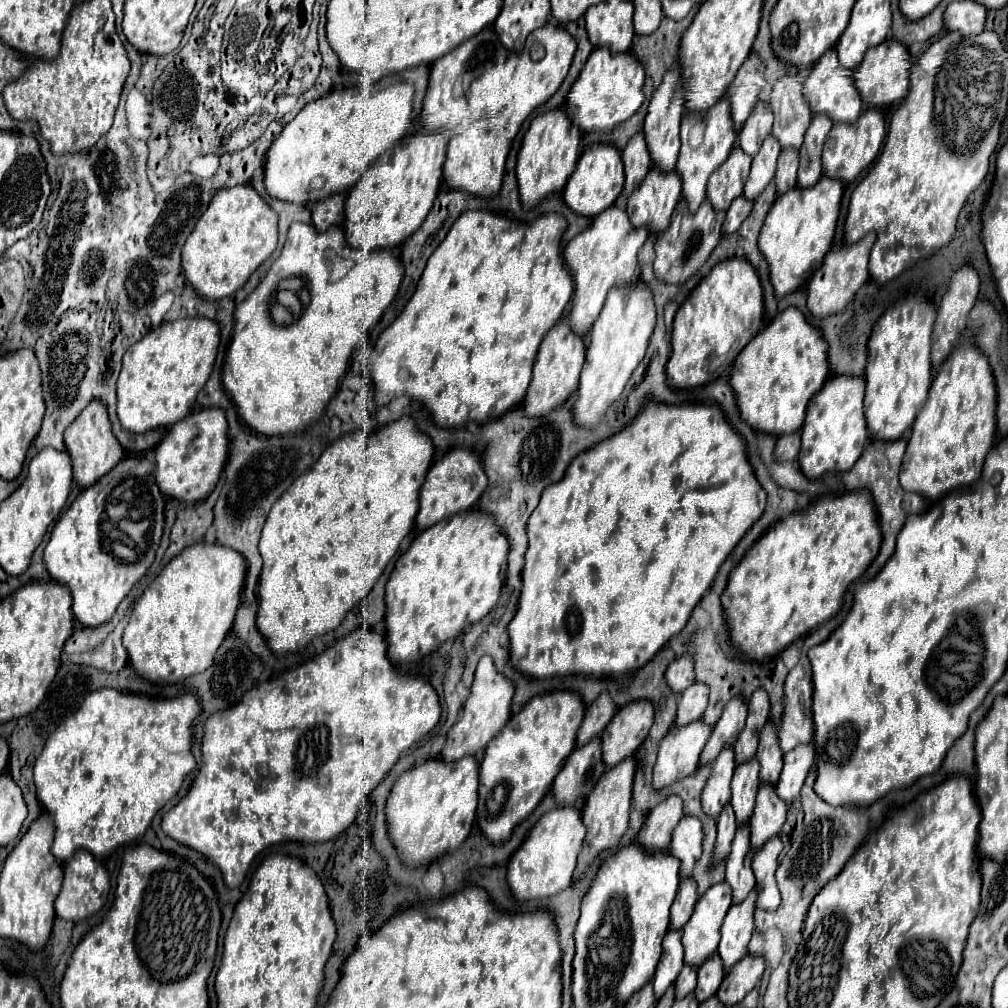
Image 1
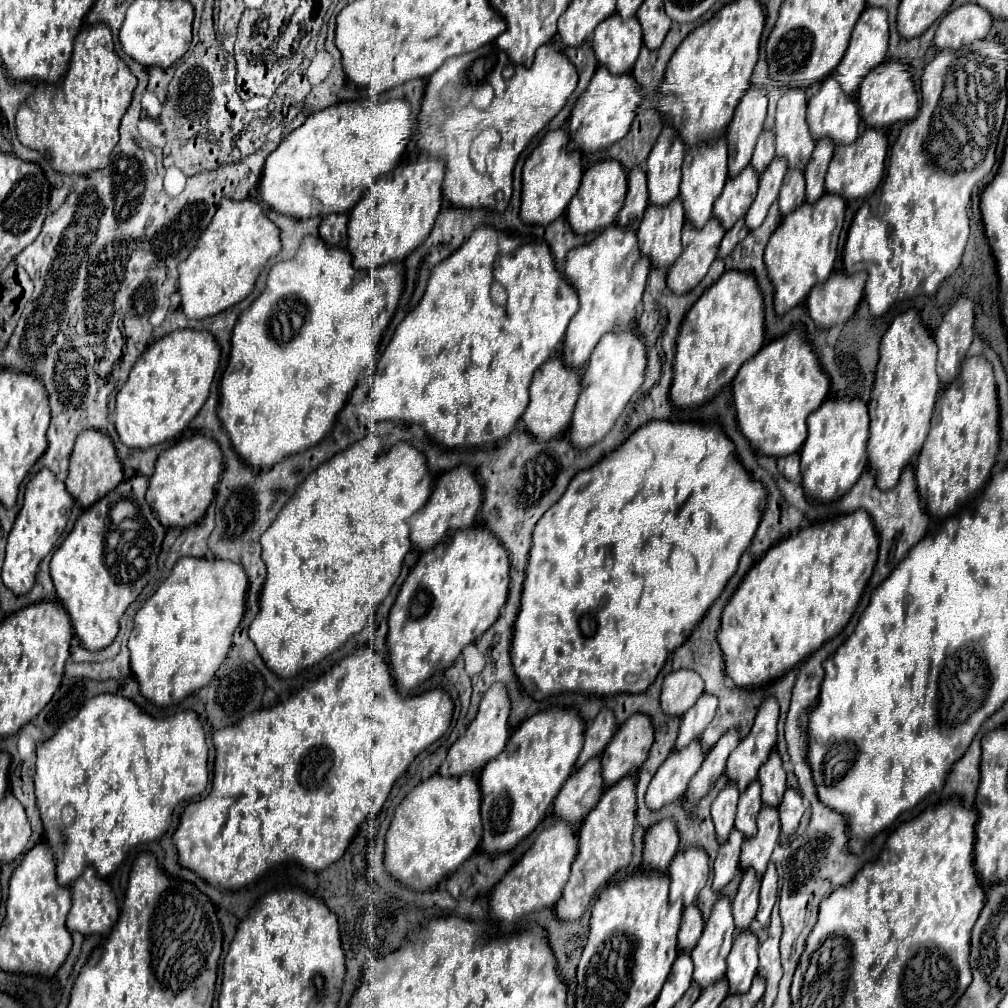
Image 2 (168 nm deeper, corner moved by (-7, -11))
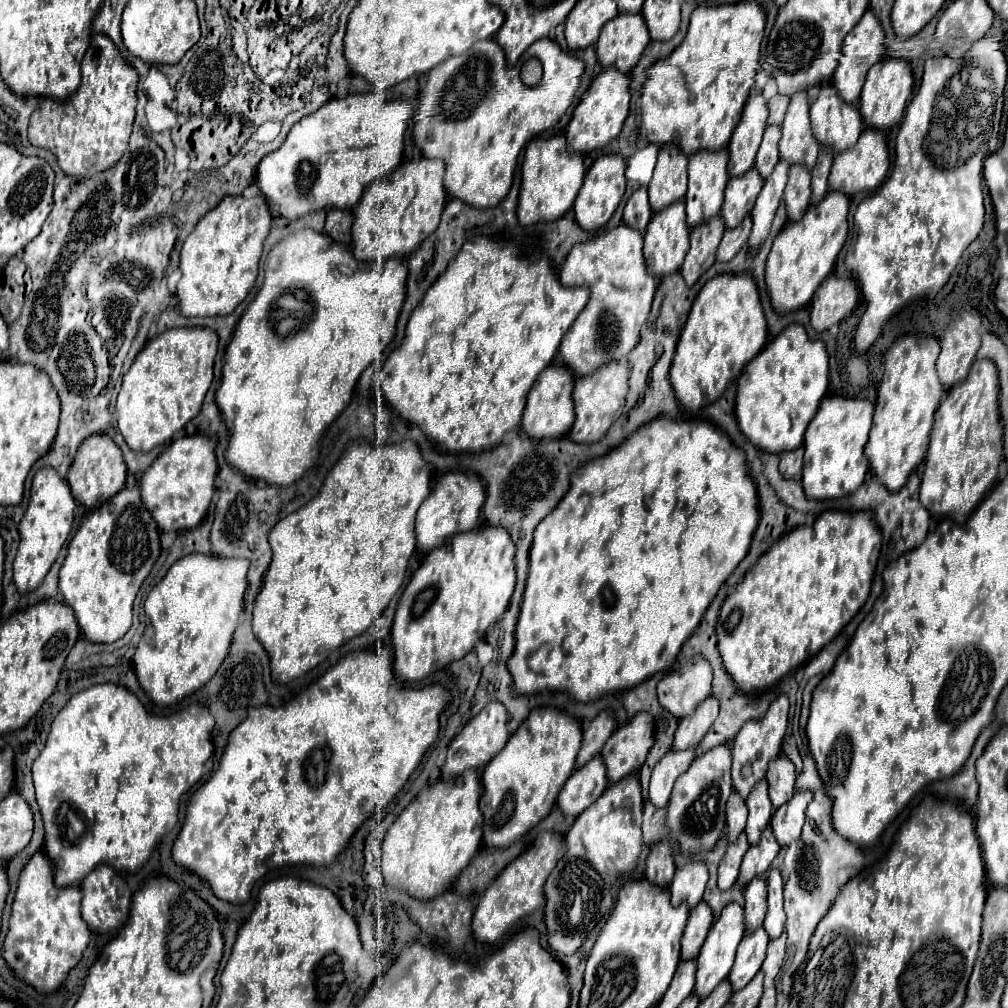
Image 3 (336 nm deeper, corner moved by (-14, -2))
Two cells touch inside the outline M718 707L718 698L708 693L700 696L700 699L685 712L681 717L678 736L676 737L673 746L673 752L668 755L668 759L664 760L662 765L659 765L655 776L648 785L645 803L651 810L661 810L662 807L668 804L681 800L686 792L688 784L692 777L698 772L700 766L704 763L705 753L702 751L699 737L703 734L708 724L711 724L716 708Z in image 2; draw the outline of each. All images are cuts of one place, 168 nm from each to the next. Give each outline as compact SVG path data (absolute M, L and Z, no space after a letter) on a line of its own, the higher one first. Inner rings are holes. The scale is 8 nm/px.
M708 693L700 696L700 699L685 712L681 717L678 736L676 737L673 751L684 748L692 740L699 739L708 724L711 724L716 708L718 707L718 698Z
M699 739L692 740L692 743L687 744L681 750L673 751L671 755L668 755L668 759L664 760L662 765L659 765L655 776L653 776L648 785L645 795L647 807L655 811L661 810L662 807L681 800L692 777L704 763L704 758L705 753L702 751Z

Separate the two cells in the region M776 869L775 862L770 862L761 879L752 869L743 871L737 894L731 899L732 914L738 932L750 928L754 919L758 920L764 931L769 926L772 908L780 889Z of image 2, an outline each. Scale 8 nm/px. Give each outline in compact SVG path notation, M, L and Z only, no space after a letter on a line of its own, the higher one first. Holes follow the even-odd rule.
M770 862L766 873L762 875L759 888L759 909L755 919L758 920L758 924L762 926L764 931L770 924L772 908L775 906L776 897L780 889L778 884L779 874L776 869L775 862Z
M752 869L743 871L740 885L734 899L731 899L732 914L737 931L750 928L759 909L759 879Z

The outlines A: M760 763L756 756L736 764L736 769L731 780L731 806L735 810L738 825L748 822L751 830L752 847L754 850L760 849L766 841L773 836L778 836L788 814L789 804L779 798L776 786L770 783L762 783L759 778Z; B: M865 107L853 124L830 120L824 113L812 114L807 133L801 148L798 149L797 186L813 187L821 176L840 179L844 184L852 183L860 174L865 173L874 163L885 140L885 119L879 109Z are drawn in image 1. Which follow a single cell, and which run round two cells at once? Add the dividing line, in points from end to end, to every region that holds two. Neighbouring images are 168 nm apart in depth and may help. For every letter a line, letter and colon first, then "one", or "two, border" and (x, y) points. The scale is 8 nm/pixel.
A: two, border (762, 783), (757, 789), (754, 807), (748, 821)
B: two, border (834, 123), (826, 136), (821, 152), (824, 175)

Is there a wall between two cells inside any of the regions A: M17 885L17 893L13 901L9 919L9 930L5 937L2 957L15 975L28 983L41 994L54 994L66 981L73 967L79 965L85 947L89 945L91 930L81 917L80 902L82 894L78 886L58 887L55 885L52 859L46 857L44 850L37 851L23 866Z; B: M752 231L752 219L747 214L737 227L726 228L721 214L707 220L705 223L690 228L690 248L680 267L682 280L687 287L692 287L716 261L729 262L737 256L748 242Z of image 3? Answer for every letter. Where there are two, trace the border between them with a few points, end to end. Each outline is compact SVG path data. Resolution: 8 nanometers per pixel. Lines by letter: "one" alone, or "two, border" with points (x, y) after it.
A: one
B: two, border (726, 228), (716, 248), (716, 260)

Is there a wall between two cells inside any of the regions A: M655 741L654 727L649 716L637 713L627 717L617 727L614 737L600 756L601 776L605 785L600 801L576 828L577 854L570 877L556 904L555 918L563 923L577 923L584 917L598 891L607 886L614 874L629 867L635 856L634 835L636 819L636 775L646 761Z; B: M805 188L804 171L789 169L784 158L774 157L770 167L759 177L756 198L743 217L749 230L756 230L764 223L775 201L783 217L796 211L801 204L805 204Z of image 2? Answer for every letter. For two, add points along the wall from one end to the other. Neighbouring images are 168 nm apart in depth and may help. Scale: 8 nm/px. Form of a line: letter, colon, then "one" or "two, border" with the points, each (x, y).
A: two, border (635, 777), (626, 775), (606, 788)
B: two, border (789, 169), (779, 187), (777, 200)

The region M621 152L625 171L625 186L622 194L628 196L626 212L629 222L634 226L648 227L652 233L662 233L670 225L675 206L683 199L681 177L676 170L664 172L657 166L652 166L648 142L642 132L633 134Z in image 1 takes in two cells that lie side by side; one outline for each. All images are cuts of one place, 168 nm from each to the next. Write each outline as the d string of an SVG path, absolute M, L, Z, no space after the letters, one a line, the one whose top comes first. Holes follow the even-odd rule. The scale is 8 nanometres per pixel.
M642 132L633 134L621 152L625 171L625 186L622 194L628 196L642 183L642 178L646 177L646 173L652 169L652 158L645 134Z
M652 166L642 183L628 195L629 222L648 227L652 233L662 233L670 225L675 206L681 199L682 182L676 170L664 172Z

